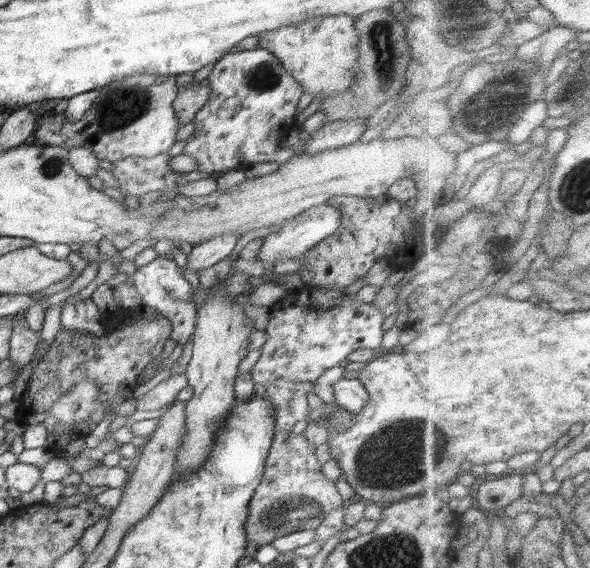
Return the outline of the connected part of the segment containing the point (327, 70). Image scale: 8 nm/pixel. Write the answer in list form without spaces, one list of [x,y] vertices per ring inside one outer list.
[[[316,16],[297,24],[282,26],[258,34],[259,47],[272,52],[287,72],[294,76],[304,92],[325,100],[350,88],[358,73],[359,35],[353,16]]]

